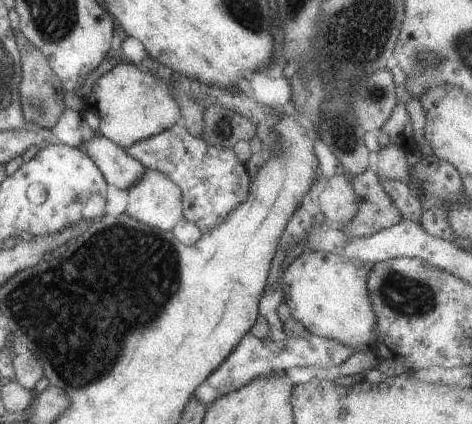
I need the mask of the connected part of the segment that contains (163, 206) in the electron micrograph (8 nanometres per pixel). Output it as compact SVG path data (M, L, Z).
M144 168L137 182L133 182L133 186L129 186L127 190L128 203L124 212L145 226L171 231L177 219L182 217L181 190L165 174L153 168Z

